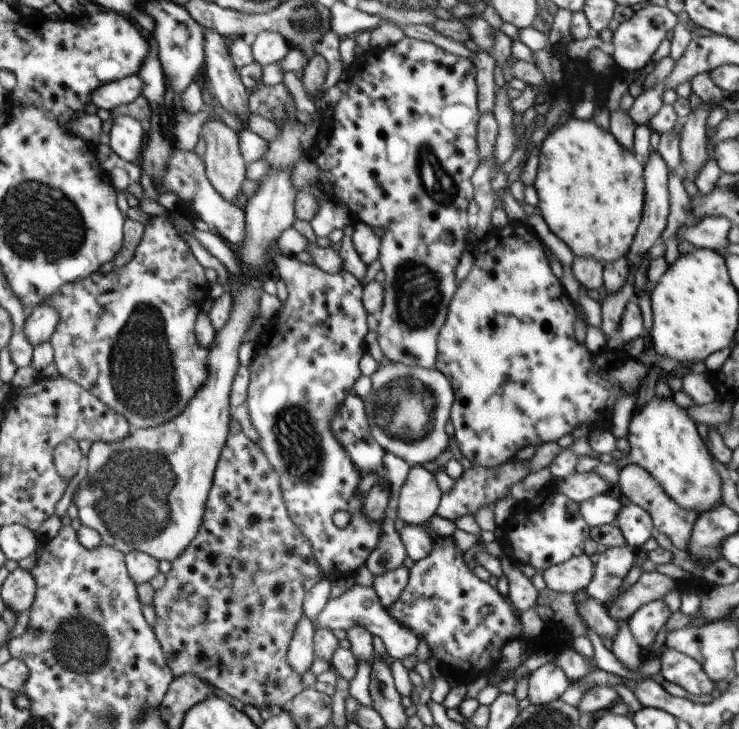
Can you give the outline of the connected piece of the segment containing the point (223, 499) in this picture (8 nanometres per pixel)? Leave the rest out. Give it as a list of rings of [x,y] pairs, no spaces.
[[[232,419],[229,425],[227,442],[221,451],[219,462],[215,469],[213,484],[207,497],[202,525],[199,527],[196,537],[183,551],[183,554],[180,554],[180,557],[172,562],[172,568],[166,574],[164,586],[155,590],[153,602],[151,603],[154,611],[156,611],[156,623],[153,630],[158,643],[161,645],[164,657],[167,659],[168,667],[173,673],[173,677],[192,674],[208,685],[222,690],[222,692],[225,692],[232,698],[239,700],[245,706],[254,706],[258,709],[264,706],[278,706],[285,709],[291,703],[292,698],[295,698],[305,690],[301,675],[297,674],[288,663],[287,653],[296,624],[303,616],[305,595],[322,578],[324,577],[317,561],[314,559],[311,543],[290,519],[282,495],[279,475],[270,465],[266,454],[255,442],[252,442],[245,436],[240,424]]]

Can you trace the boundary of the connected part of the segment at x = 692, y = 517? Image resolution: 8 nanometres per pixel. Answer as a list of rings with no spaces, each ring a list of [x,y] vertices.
[[[633,463],[626,464],[626,466],[621,469],[617,488],[618,493],[621,493],[633,504],[644,508],[644,510],[650,514],[656,533],[664,534],[672,542],[675,550],[688,552],[692,532],[699,518],[699,514],[696,510],[681,508],[644,468],[634,465]]]

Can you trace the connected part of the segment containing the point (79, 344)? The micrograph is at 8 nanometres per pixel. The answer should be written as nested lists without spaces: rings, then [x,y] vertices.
[[[168,215],[151,217],[150,224],[146,224],[140,245],[136,248],[135,256],[120,270],[114,270],[104,277],[93,273],[90,277],[65,285],[63,289],[44,303],[51,305],[59,312],[59,324],[49,344],[53,347],[53,362],[60,376],[82,386],[91,394],[111,407],[112,410],[123,415],[132,426],[137,429],[162,425],[173,420],[184,411],[193,395],[204,385],[207,378],[207,355],[209,350],[199,346],[195,338],[195,323],[203,303],[209,297],[210,283],[206,279],[205,269],[193,256],[188,244],[179,236]]]

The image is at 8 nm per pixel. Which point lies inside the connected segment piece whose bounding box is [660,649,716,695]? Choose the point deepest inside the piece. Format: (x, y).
(678, 668)

